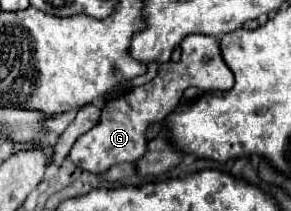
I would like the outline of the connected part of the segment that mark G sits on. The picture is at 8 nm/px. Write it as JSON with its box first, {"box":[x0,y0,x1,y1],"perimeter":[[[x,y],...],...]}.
{"box":[69,36,233,174],"perimeter":[[[185,36],[181,50],[183,54],[179,62],[169,60],[159,64],[159,74],[151,82],[133,88],[125,96],[103,106],[101,120],[89,132],[81,134],[69,152],[75,166],[93,174],[105,174],[115,164],[137,162],[137,158],[145,154],[145,146],[149,142],[147,128],[151,124],[161,124],[163,118],[167,118],[177,108],[187,88],[195,86],[203,92],[225,92],[233,88],[233,72],[225,66],[225,60],[221,58],[221,46],[215,36]]]}

